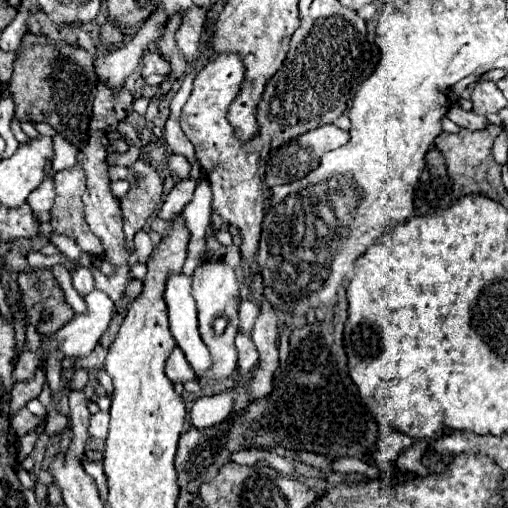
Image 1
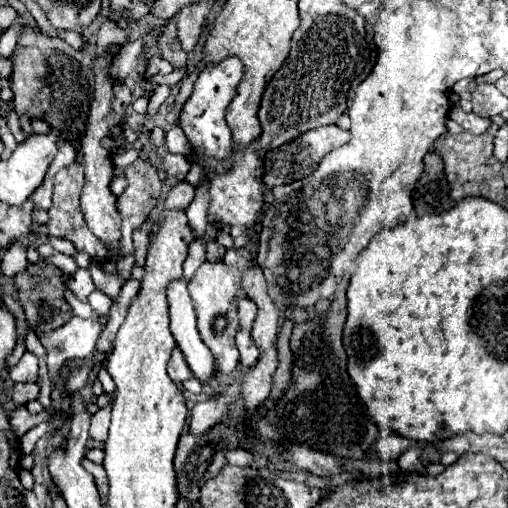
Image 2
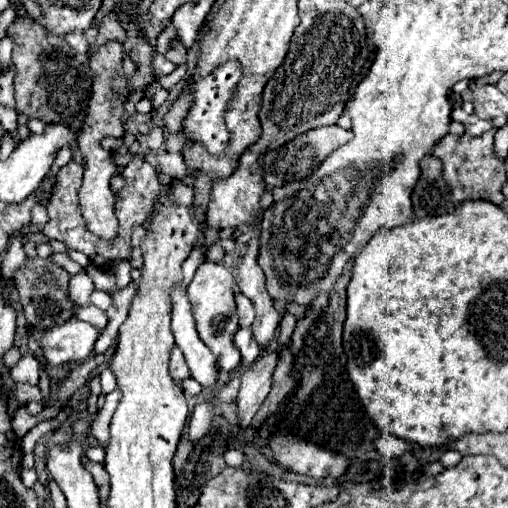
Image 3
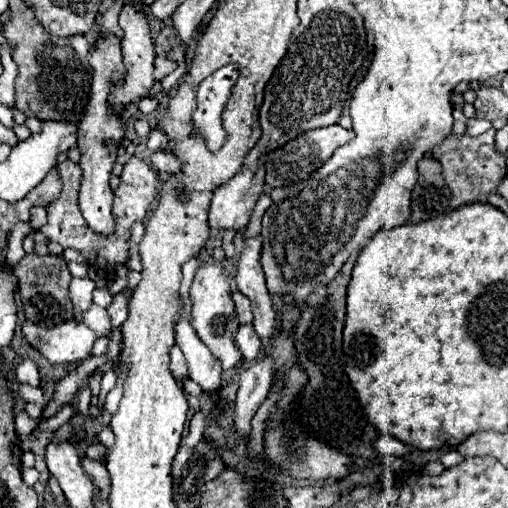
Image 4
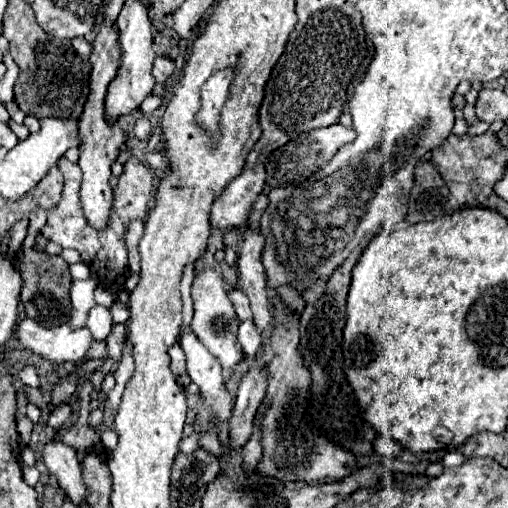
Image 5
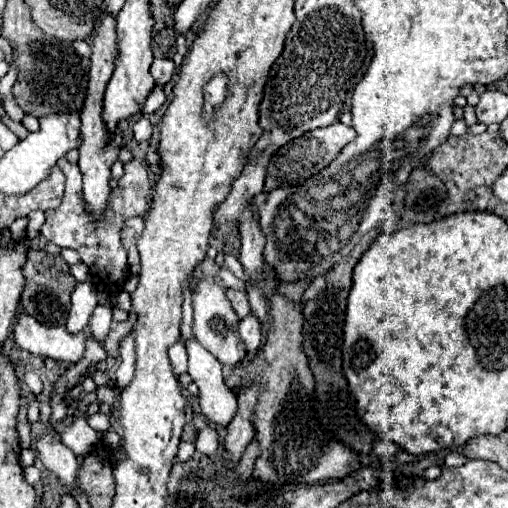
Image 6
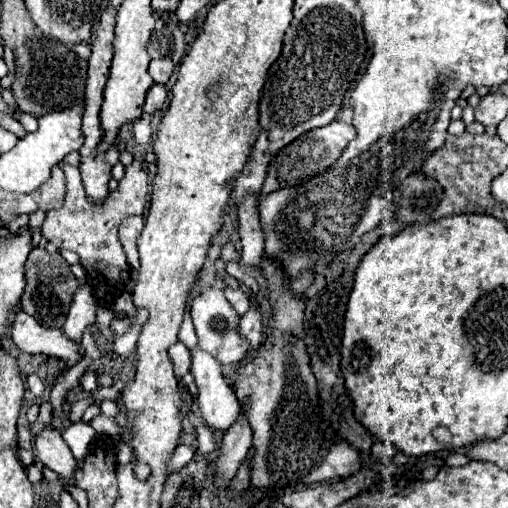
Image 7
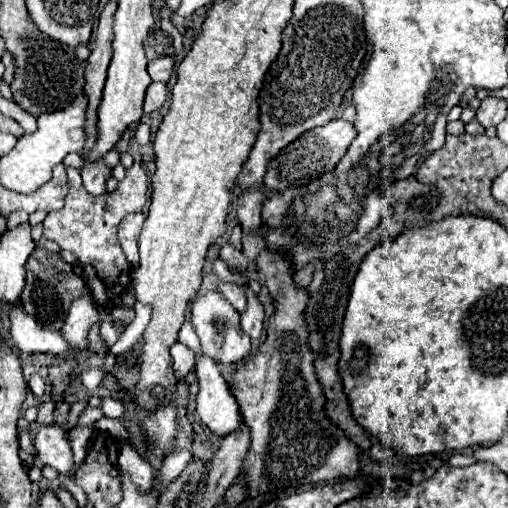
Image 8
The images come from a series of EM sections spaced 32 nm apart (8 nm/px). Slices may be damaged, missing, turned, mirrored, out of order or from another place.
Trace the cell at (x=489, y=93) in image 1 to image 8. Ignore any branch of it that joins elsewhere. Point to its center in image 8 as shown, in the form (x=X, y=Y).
(x=492, y=111)

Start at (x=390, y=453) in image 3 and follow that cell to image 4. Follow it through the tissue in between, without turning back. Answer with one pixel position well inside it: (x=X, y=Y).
(x=387, y=446)

